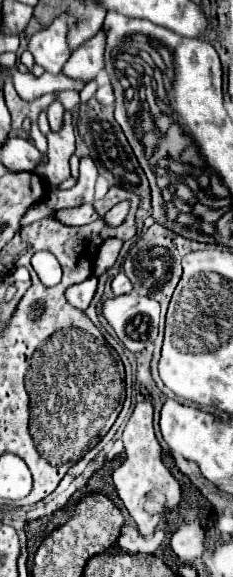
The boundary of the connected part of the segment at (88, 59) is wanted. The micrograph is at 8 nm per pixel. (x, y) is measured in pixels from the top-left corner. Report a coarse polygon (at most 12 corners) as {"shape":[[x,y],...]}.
{"shape":[[100,28],[72,52],[64,74],[92,80],[104,68],[106,32]]}

